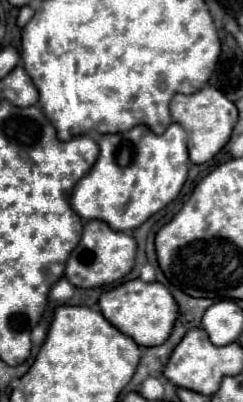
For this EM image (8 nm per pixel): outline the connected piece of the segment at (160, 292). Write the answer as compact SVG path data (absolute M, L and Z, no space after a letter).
M139 278L123 282L121 286L115 286L111 290L105 290L99 296L97 304L99 304L101 314L117 330L121 330L129 338L133 338L139 346L159 346L161 342L165 342L165 338L171 334L173 322L177 318L177 302L169 294L169 290L159 282L147 284L147 282L141 282Z

